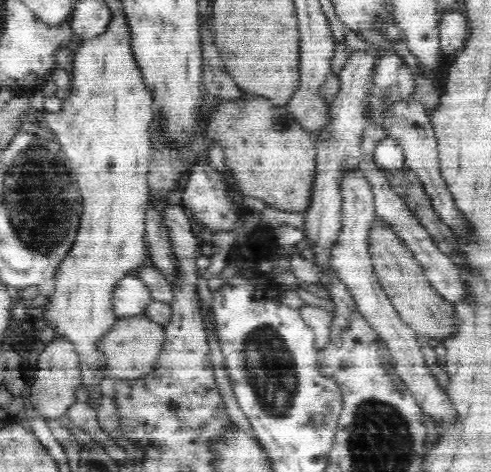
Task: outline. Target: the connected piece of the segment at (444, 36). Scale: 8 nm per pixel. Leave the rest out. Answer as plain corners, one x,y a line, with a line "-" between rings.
463,10
450,11
441,16
438,27
438,50
443,56
455,56
465,49
470,30

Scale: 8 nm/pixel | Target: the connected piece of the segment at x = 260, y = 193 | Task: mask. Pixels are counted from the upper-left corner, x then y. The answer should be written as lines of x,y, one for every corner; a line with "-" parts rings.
264,97
220,103
208,124
211,139
221,143
225,167
242,196
262,199
282,212
302,212
312,206
318,179
317,148
310,133
298,127
287,105
274,105

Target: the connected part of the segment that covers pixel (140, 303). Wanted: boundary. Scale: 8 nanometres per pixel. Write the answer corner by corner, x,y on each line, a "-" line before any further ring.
134,273
125,276
118,283
114,293
116,293
114,308
117,315
122,317
142,315
152,302
156,302
149,284

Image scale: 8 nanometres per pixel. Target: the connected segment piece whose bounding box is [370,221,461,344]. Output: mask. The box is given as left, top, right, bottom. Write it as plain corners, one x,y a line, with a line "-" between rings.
374,224
370,252
374,256
376,276
389,297
391,304
399,317
408,325
416,336
423,339
443,339
443,344
459,333
461,320
457,316
456,306
448,303
430,284
426,278
423,266
415,254
391,230
380,228
381,224

